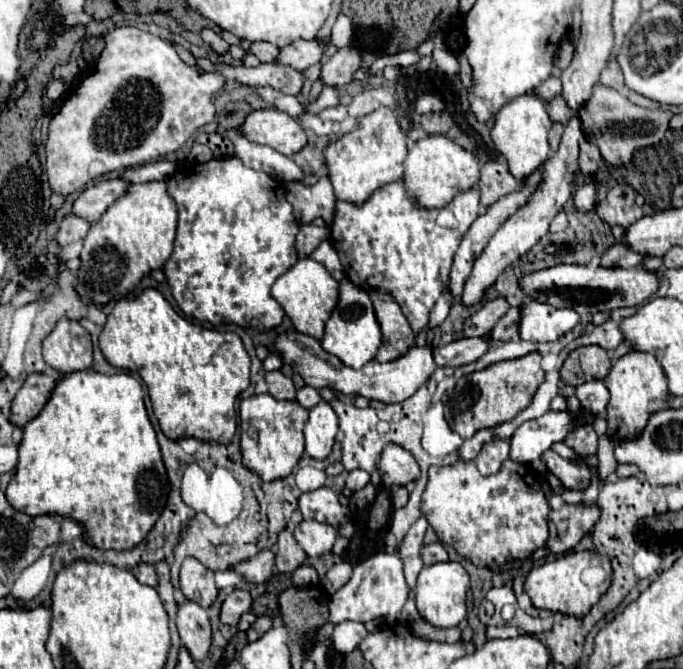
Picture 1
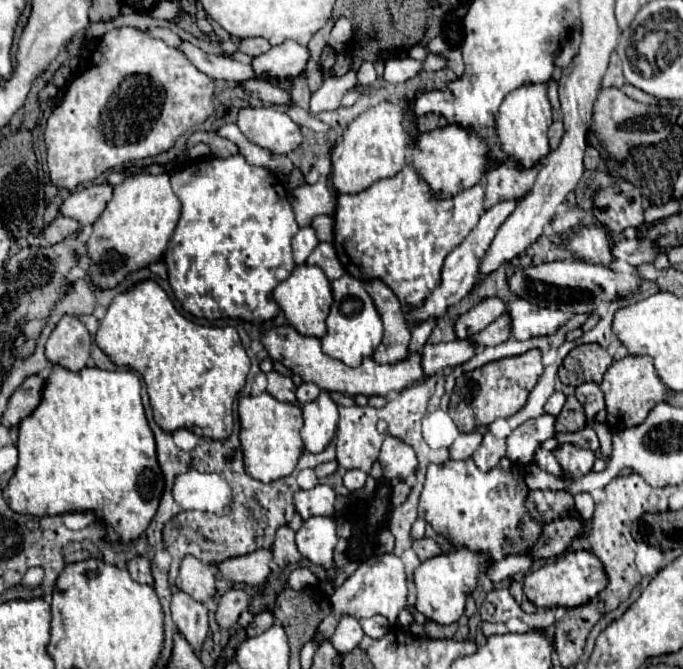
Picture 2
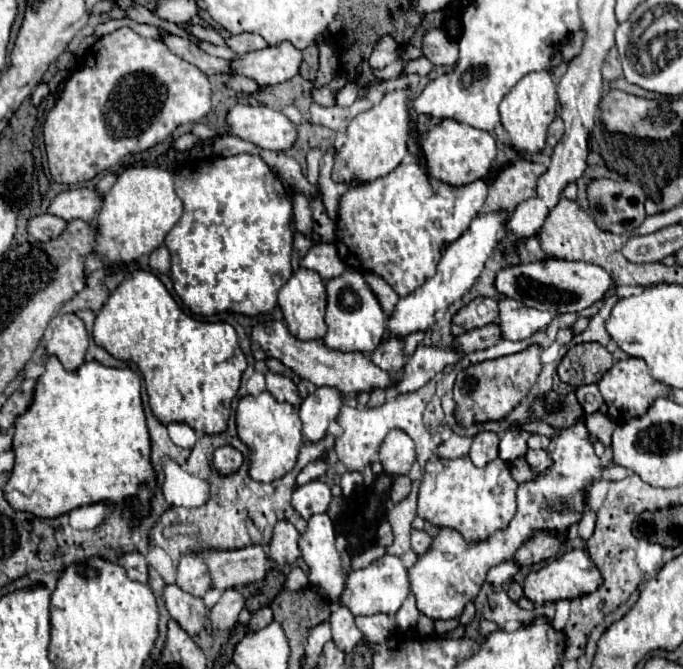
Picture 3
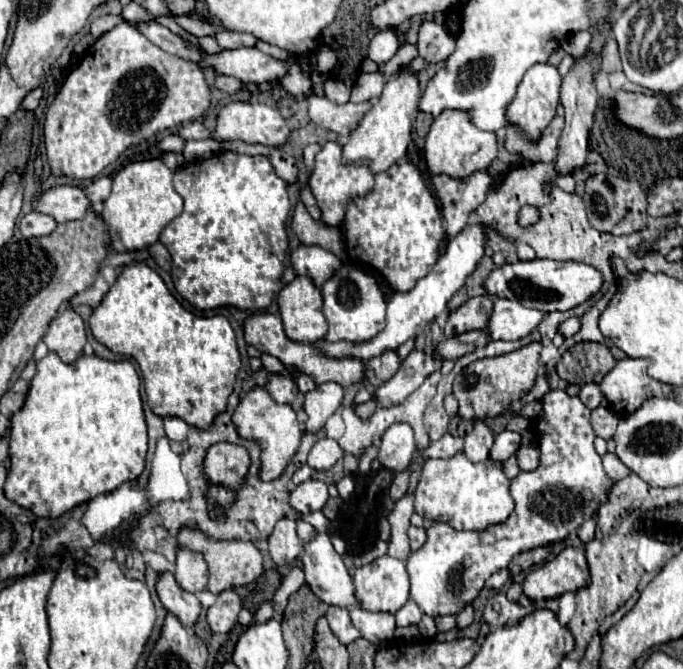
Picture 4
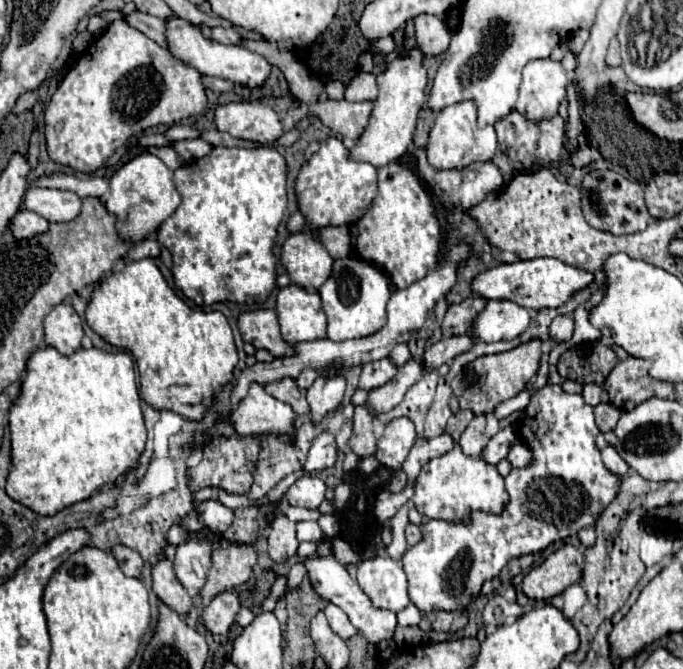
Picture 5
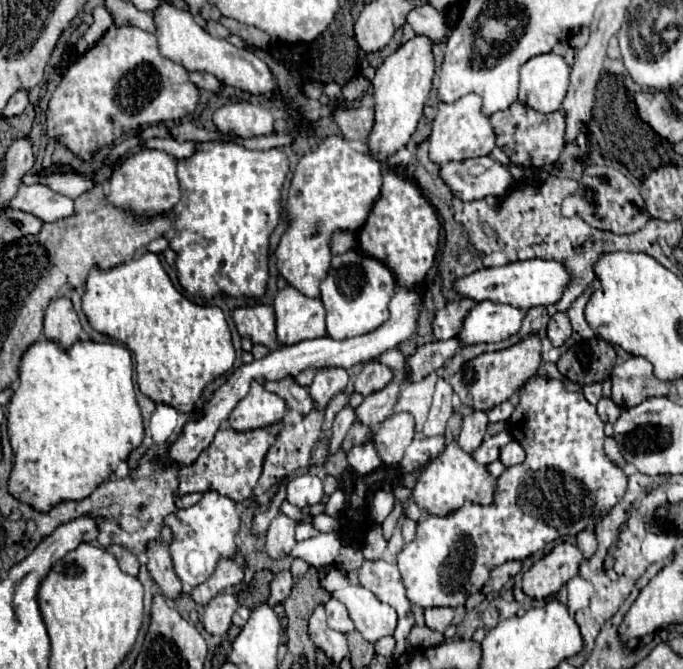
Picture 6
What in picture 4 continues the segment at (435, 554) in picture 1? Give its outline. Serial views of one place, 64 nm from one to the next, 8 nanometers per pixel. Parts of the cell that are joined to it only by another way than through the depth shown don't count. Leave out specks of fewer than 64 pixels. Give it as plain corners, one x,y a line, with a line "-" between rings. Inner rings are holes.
412,526
410,530
408,530
408,538
410,538
410,546
412,546
412,550
420,550
424,544
426,544
426,530
424,528
416,528
416,526

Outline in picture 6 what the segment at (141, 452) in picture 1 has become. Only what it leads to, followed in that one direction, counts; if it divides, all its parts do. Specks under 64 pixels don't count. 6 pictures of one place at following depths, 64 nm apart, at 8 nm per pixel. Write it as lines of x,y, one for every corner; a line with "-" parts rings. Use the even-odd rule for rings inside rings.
40,340
26,350
20,362
20,386
8,408
8,434
14,450
8,492
14,498
38,512
50,512
60,502
90,496
116,472
120,462
130,458
144,440
132,372
132,356
122,344
76,342
70,350
62,350
56,342

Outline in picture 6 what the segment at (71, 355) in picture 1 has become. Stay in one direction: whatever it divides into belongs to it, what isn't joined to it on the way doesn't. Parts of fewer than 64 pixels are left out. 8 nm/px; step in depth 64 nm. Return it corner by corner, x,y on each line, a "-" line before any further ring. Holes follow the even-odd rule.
68,298
52,300
44,316
44,336
52,342
58,342
62,348
70,348
80,340
80,334
82,326
72,302

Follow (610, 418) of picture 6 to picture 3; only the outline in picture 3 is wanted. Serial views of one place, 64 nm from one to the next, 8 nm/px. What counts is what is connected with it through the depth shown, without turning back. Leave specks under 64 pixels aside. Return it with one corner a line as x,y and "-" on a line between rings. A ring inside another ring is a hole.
600,412
590,414
586,418
586,428
588,428
590,434
594,434
604,444
604,448
610,448
610,438
612,438
612,432
614,432
616,424
608,416
604,416

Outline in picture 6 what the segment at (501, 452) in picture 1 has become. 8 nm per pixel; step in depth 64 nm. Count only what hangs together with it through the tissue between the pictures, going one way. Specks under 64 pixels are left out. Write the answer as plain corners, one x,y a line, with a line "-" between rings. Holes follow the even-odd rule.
474,412
472,416
466,416
464,424
462,424
460,438
458,438
460,448
468,454
474,454
474,450
484,442
486,428
488,428
486,412

